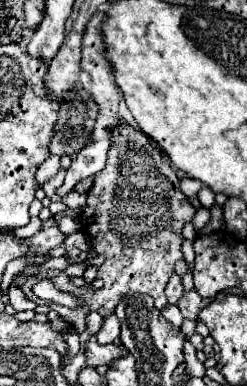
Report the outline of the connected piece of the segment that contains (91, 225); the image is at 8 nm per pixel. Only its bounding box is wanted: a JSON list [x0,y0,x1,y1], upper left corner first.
[21,124,197,334]

